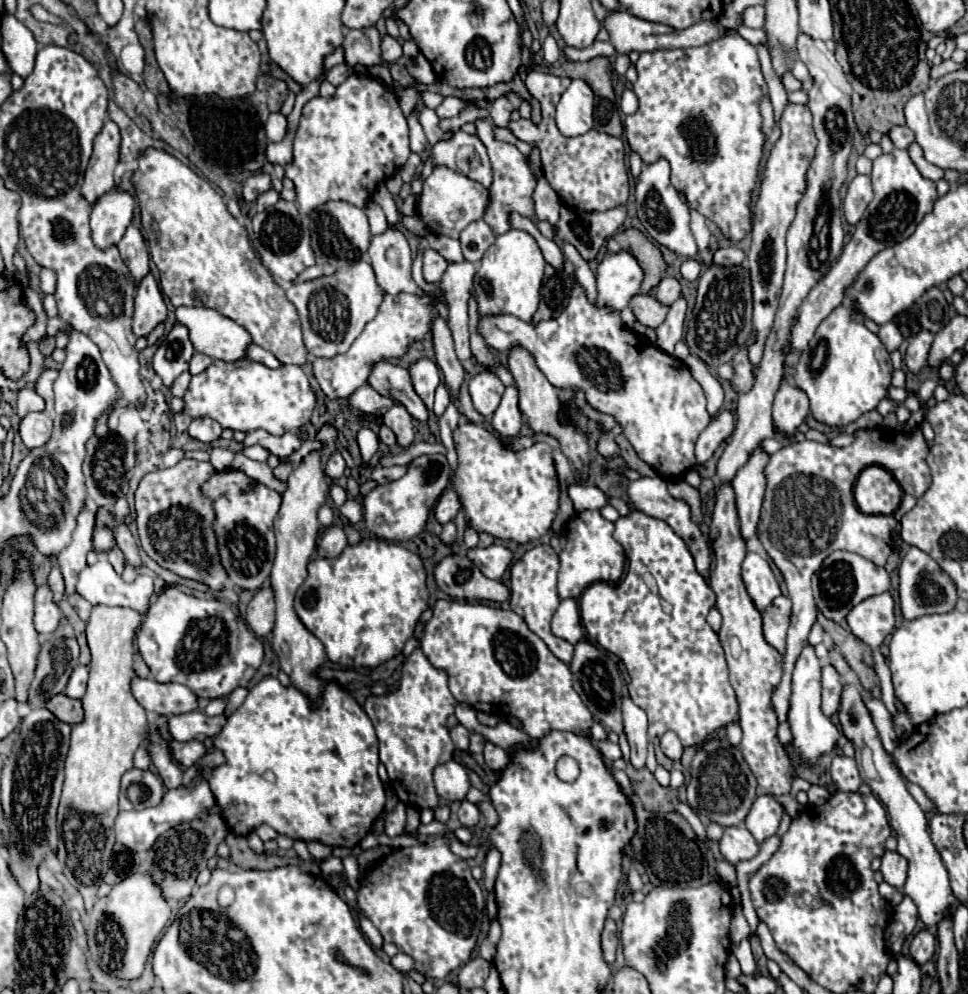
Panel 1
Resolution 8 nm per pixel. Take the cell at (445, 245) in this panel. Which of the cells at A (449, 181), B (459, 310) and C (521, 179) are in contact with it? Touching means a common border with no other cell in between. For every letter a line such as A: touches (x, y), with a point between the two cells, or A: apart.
A: touches (444, 235)
B: touches (456, 262)
C: apart

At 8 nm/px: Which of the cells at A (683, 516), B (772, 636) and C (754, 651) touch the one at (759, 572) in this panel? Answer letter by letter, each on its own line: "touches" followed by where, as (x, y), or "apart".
A: apart
B: touches (771, 603)
C: touches (745, 585)

